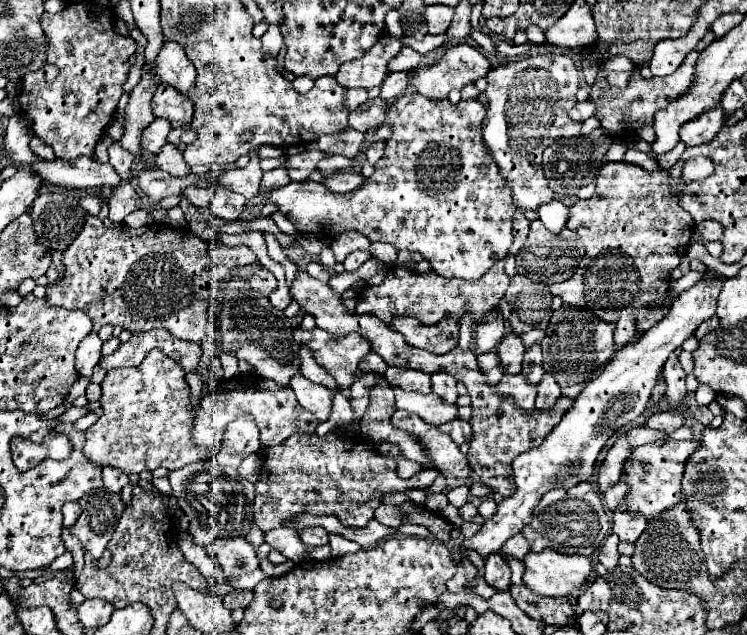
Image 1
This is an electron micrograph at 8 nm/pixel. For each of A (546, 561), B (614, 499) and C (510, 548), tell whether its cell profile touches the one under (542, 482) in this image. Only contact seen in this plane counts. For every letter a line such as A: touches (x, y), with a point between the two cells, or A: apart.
A: apart
B: apart
C: touches (507, 540)

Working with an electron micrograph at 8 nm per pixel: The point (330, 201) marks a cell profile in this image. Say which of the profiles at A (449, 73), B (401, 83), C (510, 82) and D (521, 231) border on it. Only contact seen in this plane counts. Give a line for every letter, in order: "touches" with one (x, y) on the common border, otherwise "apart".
A: touches (427, 97)
B: touches (399, 96)
C: touches (496, 161)
D: touches (512, 231)

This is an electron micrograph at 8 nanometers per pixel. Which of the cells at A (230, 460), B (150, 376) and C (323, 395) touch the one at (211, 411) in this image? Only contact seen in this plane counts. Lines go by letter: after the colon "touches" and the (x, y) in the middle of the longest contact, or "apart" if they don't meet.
A: touches (232, 421)
B: touches (197, 444)
C: touches (303, 406)

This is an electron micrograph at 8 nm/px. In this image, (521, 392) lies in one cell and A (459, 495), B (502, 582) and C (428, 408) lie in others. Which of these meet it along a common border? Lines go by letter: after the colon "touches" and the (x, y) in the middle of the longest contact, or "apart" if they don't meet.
A: apart
B: apart
C: apart

